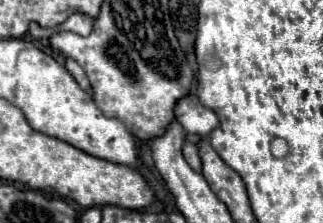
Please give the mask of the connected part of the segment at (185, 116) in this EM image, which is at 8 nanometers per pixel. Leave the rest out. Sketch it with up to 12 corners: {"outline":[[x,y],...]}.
{"outline":[[195,94],[177,102],[175,118],[189,134],[209,136],[219,124]]}

